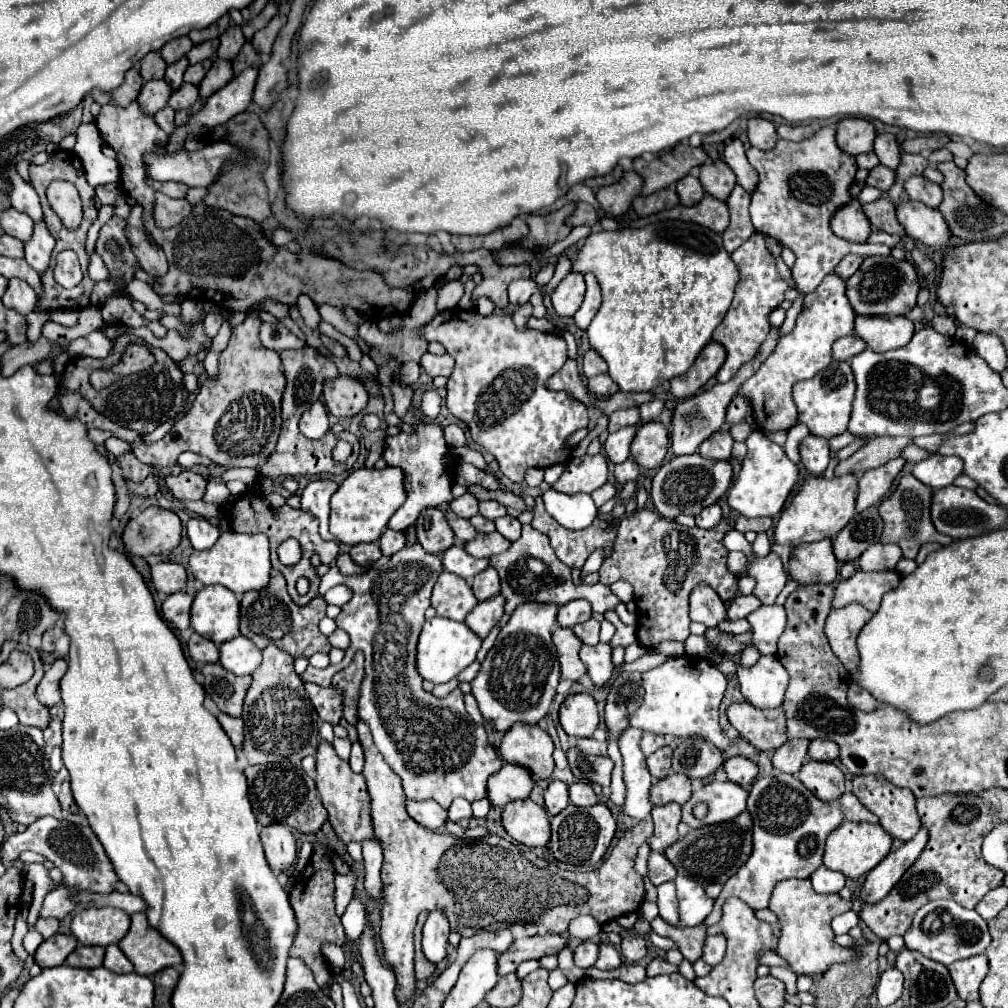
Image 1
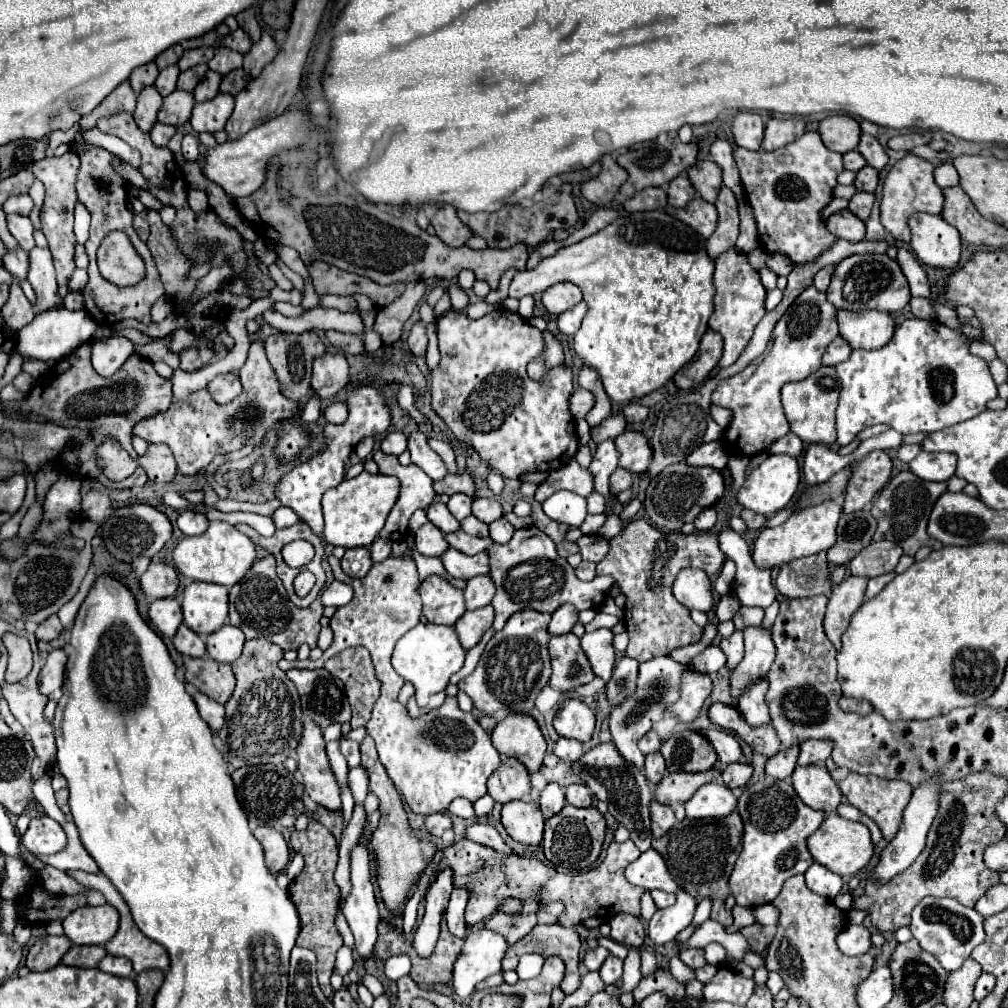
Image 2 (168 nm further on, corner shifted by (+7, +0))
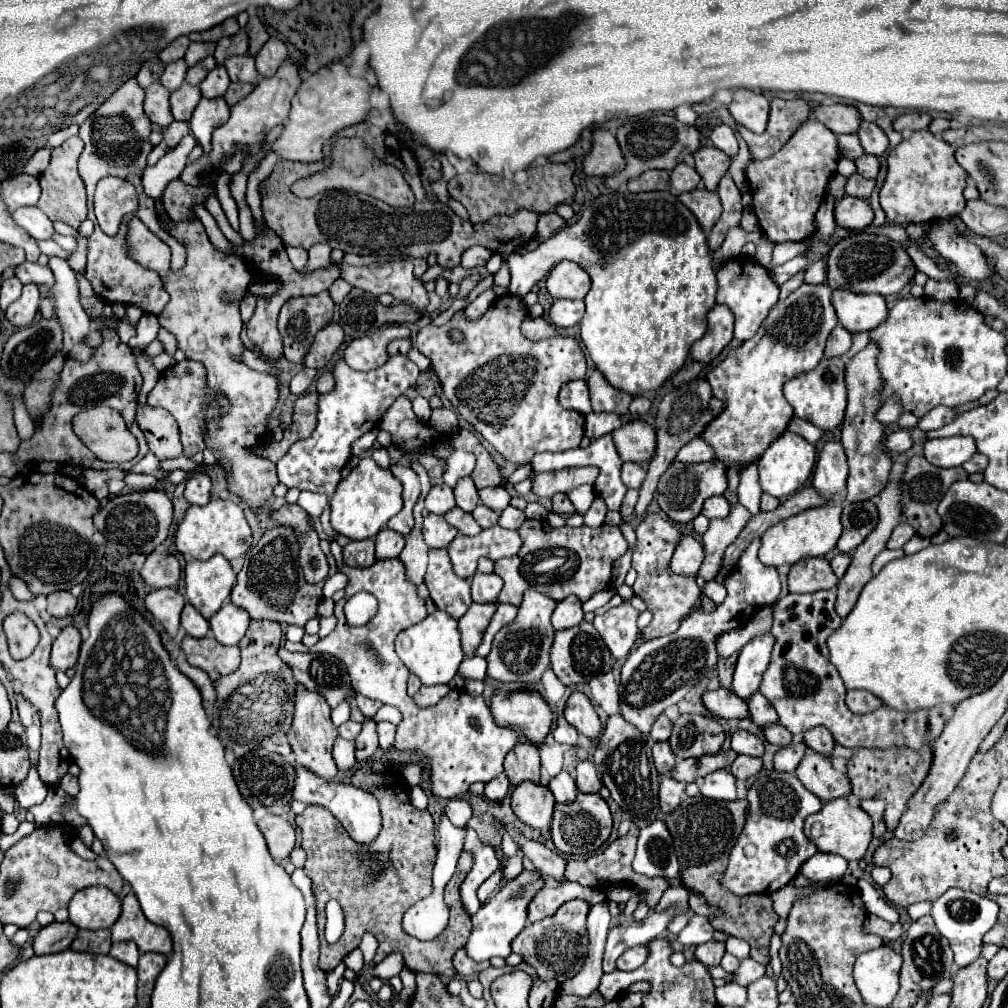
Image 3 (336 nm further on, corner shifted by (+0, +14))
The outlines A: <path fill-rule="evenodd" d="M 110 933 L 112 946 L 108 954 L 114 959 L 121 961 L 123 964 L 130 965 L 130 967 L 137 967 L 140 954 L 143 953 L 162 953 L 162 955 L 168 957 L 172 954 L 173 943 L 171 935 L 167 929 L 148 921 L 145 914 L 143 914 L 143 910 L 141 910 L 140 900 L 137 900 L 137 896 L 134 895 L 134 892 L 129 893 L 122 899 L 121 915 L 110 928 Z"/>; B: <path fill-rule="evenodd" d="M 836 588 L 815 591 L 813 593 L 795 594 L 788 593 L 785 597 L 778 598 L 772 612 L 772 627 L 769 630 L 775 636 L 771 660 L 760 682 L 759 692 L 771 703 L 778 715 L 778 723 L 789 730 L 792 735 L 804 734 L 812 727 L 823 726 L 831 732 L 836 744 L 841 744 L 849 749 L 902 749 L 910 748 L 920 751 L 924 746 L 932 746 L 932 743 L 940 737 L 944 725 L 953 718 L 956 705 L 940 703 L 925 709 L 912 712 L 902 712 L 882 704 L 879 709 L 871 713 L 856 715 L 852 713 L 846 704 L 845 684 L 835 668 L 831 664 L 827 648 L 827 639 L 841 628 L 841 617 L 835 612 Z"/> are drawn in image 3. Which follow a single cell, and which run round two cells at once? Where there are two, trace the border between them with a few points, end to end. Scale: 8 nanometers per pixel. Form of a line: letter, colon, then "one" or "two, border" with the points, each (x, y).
A: two, border (112, 942), (130, 940), (136, 945), (140, 953)
B: one

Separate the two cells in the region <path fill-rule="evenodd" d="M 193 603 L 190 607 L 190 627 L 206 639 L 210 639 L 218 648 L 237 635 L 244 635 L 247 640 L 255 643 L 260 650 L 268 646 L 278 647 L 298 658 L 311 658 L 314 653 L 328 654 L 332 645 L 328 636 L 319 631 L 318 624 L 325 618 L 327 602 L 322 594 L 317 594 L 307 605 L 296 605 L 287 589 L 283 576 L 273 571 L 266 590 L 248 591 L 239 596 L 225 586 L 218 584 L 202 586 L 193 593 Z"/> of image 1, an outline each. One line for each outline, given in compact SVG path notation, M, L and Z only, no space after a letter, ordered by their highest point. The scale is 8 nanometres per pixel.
M273 571L266 590L248 591L241 597L240 634L255 643L260 650L268 646L278 647L292 655L294 660L309 659L314 653L328 654L332 645L328 636L323 635L318 628L321 618L326 616L327 605L322 594L317 594L307 605L296 605L289 596L284 577Z
M218 584L202 586L202 589L193 593L193 596L193 603L190 607L190 627L197 634L210 639L218 648L240 635L241 596Z

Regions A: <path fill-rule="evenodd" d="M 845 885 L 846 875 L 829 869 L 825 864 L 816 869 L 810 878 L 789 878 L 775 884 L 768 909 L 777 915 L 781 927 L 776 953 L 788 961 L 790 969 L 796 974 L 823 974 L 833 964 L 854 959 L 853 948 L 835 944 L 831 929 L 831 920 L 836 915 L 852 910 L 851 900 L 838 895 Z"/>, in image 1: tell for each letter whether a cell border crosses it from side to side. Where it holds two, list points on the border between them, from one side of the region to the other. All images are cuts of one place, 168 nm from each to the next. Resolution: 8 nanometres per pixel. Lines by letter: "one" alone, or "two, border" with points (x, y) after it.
A: two, border (810, 878), (812, 887), (818, 892), (837, 893)

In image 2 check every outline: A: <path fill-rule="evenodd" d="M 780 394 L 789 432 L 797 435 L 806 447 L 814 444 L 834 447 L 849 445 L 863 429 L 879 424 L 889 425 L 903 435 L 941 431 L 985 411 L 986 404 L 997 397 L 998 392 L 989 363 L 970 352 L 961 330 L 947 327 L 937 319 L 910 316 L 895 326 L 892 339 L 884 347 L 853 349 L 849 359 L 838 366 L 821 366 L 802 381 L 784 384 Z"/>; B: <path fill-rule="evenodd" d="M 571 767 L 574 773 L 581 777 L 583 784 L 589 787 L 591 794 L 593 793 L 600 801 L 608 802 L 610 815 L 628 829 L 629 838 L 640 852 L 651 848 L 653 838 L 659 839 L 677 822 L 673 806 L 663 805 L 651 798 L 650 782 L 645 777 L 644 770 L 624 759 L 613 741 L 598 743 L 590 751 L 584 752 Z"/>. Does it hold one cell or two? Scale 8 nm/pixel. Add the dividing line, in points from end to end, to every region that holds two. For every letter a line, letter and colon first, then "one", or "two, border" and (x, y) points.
A: two, border (835, 366), (835, 373), (840, 383), (835, 410), (837, 444)
B: two, border (652, 799), (649, 810), (650, 832), (653, 837)

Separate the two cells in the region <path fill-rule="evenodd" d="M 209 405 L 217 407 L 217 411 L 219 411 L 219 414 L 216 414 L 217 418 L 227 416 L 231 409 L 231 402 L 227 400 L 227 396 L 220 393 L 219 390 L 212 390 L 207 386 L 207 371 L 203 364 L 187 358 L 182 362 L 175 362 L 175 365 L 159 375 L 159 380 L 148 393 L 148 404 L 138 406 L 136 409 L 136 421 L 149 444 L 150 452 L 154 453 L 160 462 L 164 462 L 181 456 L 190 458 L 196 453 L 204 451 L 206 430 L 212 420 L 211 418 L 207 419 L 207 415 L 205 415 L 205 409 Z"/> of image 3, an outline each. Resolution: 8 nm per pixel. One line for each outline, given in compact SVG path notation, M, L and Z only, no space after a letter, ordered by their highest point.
M187 358L182 362L175 362L175 365L159 375L159 380L148 393L148 404L150 407L161 407L161 409L167 410L177 421L183 444L183 454L188 458L206 448L206 430L212 419L207 419L205 409L209 405L215 405L219 411L219 414L216 414L217 418L227 416L231 409L231 402L227 400L227 396L220 393L219 390L212 390L207 386L207 371L203 364Z
M149 404L138 406L138 409L136 409L136 421L149 444L150 452L154 453L160 462L184 456L180 429L177 421L167 410L161 409L161 407L150 407Z

